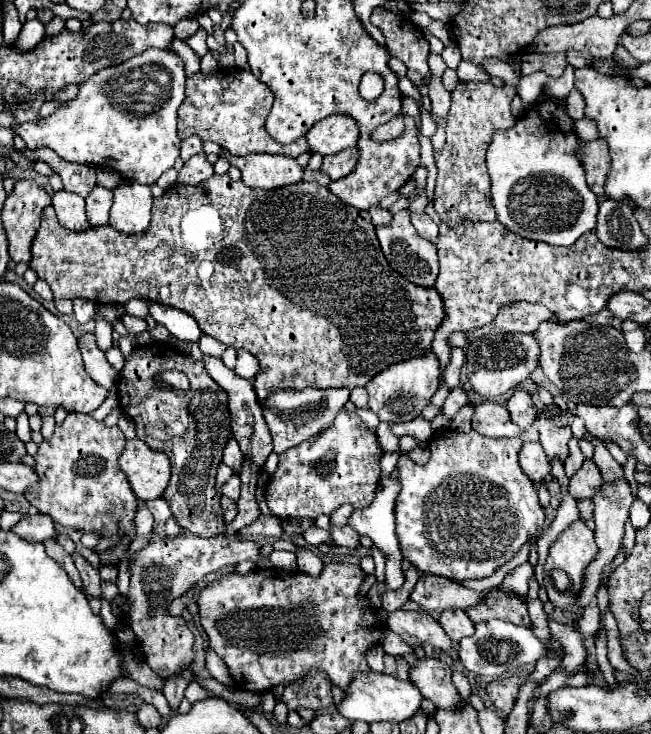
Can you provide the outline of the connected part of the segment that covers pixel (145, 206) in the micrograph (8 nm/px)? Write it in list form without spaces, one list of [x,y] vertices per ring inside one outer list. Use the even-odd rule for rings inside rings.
[[[122,183],[114,189],[110,225],[122,233],[144,233],[150,223],[152,193],[148,185]]]

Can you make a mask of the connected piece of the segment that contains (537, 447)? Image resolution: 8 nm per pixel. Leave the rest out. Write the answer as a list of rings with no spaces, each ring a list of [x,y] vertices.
[[[524,443],[518,459],[520,459],[520,467],[524,469],[524,473],[528,473],[528,477],[534,483],[540,483],[546,475],[552,473],[552,467],[540,443]]]

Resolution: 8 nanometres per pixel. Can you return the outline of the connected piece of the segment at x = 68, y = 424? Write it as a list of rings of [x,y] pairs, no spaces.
[[[68,413],[62,425],[56,425],[52,439],[46,439],[36,453],[34,471],[40,483],[30,487],[24,495],[40,513],[50,515],[62,527],[78,529],[84,533],[96,533],[100,539],[108,539],[110,547],[116,547],[124,539],[136,537],[134,517],[138,511],[138,499],[130,489],[126,475],[118,469],[118,457],[126,445],[126,439],[118,427],[106,427],[102,421],[92,419],[84,413]]]

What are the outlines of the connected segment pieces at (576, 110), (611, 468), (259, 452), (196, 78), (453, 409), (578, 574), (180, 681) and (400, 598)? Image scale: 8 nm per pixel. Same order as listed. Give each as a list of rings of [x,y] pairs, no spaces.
[[[572,89],[570,91],[566,103],[568,103],[568,115],[572,119],[578,121],[578,119],[584,117],[584,97],[580,97],[580,91],[578,89]]]
[[[586,435],[584,437],[586,441],[590,441],[596,449],[594,449],[594,463],[600,467],[600,473],[606,475],[606,481],[614,481],[614,479],[622,479],[624,471],[622,471],[622,465],[618,461],[614,461],[614,457],[606,451],[606,447],[594,439],[592,435]]]
[[[204,357],[202,361],[204,361],[204,367],[206,367],[208,375],[210,375],[220,387],[224,387],[224,391],[228,393],[228,407],[230,407],[230,417],[232,417],[232,437],[238,441],[242,453],[246,455],[246,463],[244,463],[244,467],[242,467],[242,471],[240,471],[242,495],[240,495],[240,499],[236,501],[238,513],[236,513],[234,521],[226,527],[226,535],[231,536],[234,535],[236,531],[242,529],[242,527],[254,523],[254,521],[260,517],[260,509],[258,509],[258,501],[256,501],[256,475],[258,475],[258,471],[262,469],[266,457],[272,453],[272,437],[270,437],[270,431],[268,431],[266,421],[264,421],[264,417],[262,417],[262,409],[260,409],[258,397],[256,397],[256,393],[254,393],[254,389],[252,389],[252,383],[246,381],[246,379],[242,379],[242,377],[238,377],[232,369],[228,369],[228,367],[222,363],[222,359]]]
[[[216,71],[210,77],[196,73],[186,81],[186,99],[178,109],[178,135],[182,139],[198,135],[202,141],[214,141],[220,147],[226,147],[232,155],[278,153],[286,157],[298,157],[300,153],[308,151],[308,143],[304,141],[304,137],[288,145],[282,145],[268,137],[264,123],[270,113],[272,99],[272,91],[250,71]]]
[[[460,385],[460,387],[456,387],[454,391],[450,391],[448,399],[444,401],[444,407],[442,407],[442,413],[444,413],[444,417],[448,417],[448,419],[454,419],[454,415],[458,413],[458,409],[460,409],[462,405],[466,405],[466,403],[470,403],[470,401],[468,401],[468,395],[466,395],[466,391],[464,391],[464,389],[462,389],[462,385]]]
[[[574,521],[550,545],[548,559],[544,565],[544,583],[548,589],[548,599],[554,607],[566,609],[576,603],[576,597],[580,597],[580,589],[584,587],[584,569],[592,563],[592,557],[596,557],[596,553],[598,549],[594,541],[594,531],[590,531],[582,521]]]
[[[188,667],[188,669],[182,669],[180,673],[176,673],[174,677],[168,677],[164,681],[164,687],[162,687],[162,693],[166,697],[166,701],[170,703],[172,709],[178,709],[180,701],[184,699],[184,689],[188,687],[188,683],[194,679],[194,671]]]
[[[413,565],[407,566],[406,571],[408,571],[408,579],[405,580],[401,590],[394,591],[389,589],[382,596],[381,608],[388,613],[402,608],[404,603],[409,600],[409,596],[419,579],[419,573]]]

